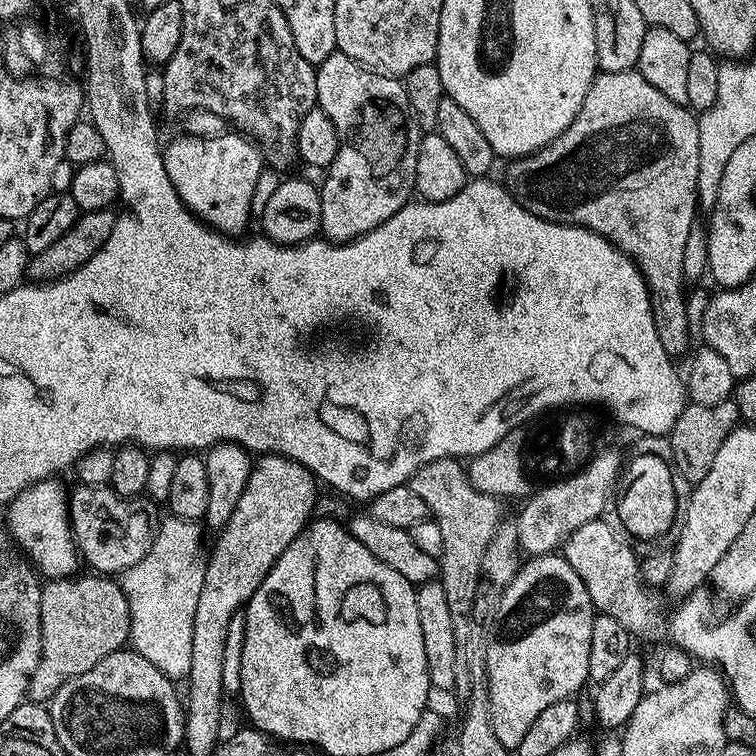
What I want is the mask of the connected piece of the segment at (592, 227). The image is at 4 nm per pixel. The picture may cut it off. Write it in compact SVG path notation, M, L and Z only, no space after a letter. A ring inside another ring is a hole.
M639 70L631 72L600 72L592 79L590 90L586 90L586 98L582 102L582 110L578 110L574 122L570 122L570 126L566 126L566 130L562 130L548 144L536 151L532 151L528 155L515 157L509 163L512 165L505 170L504 177L502 177L502 183L508 189L509 194L523 208L530 210L530 214L534 214L540 220L548 220L551 224L572 224L575 228L585 228L594 235L608 240L617 251L623 253L635 265L640 276L643 277L645 287L648 288L648 298L652 301L652 314L656 318L658 342L662 342L662 350L666 350L666 354L673 358L679 358L684 351L686 351L685 353L689 351L688 316L684 313L684 298L682 296L683 284L686 284L686 277L682 270L682 253L686 250L686 238L690 238L690 230L697 221L694 214L696 206L698 208L698 187L696 184L698 172L698 126L696 122L697 117L691 108L678 102L670 102L670 98L666 98L666 94L661 94L658 90L654 90L654 86L650 86L650 82L646 82L646 78L642 78Z

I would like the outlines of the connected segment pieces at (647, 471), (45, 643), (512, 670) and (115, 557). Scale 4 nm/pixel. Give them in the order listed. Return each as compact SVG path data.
M633 455L631 459L629 464L627 461L618 484L620 505L616 512L620 515L619 527L636 540L656 542L659 536L664 536L671 530L672 523L674 528L678 520L678 501L672 477L674 468L669 461L657 456Z
M88 574L81 578L48 580L40 590L40 657L38 666L28 683L27 699L32 702L48 702L60 691L66 681L86 670L94 670L102 658L121 651L129 643L131 630L127 598L115 579L100 574Z
M560 554L525 559L513 580L502 589L486 624L488 632L484 636L484 670L488 675L486 685L490 726L494 738L498 738L504 748L519 749L526 730L530 730L534 718L538 718L546 706L575 697L581 691L580 686L589 683L590 630L597 615L582 578L574 574Z
M96 486L91 491L80 491L84 492L71 497L70 515L83 559L92 567L89 569L97 573L120 574L142 559L154 542L161 527L161 505L140 494L121 496L111 486Z

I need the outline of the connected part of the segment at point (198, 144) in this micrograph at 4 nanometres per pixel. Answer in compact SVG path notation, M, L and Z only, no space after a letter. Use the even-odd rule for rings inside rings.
M225 131L218 138L198 138L179 134L163 145L164 169L185 208L201 224L228 238L236 238L253 219L251 198L255 182L266 168L261 151L251 139Z

